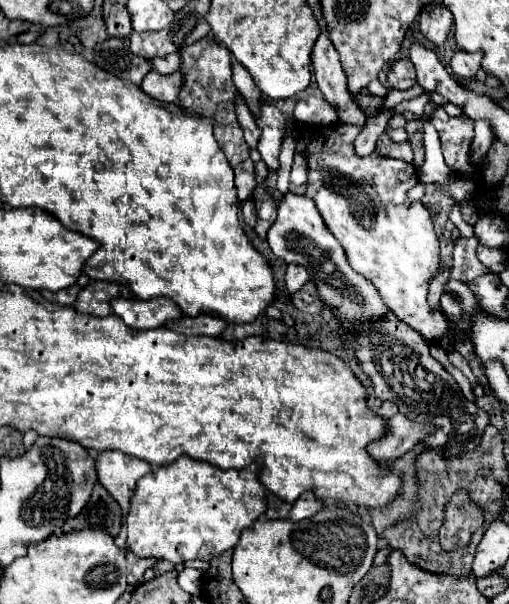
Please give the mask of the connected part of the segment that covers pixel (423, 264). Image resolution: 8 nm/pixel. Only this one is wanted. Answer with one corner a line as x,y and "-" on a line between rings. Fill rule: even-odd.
261,104
257,126
261,128
257,150
261,152
269,170
277,170
277,156
283,136
291,132
295,138
311,132
307,152
337,152
329,154
329,158
339,160
327,160
325,164
309,168
305,196
317,204
317,210
321,212
327,228
343,246
351,268
377,288
389,310
401,322
415,328
429,344
439,342
441,310
431,310
427,302
429,284
433,276
443,270
439,262
439,238
433,228
429,210
421,202
411,202
407,198
407,190
419,184
413,164
387,160
383,156
375,156
375,152
359,158
353,150
353,140
357,138
359,128
349,128
339,122
317,130
301,128
293,124
275,104

